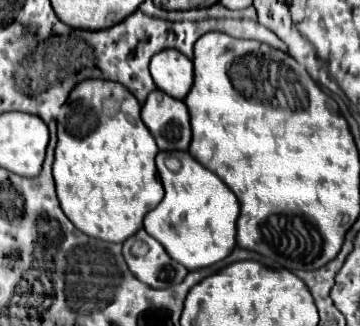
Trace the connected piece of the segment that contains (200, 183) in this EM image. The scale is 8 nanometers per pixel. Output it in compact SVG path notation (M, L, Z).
M185 151L169 153L181 161L179 171L169 171L165 167L167 153L157 155L157 171L165 187L163 201L145 215L145 231L157 239L169 257L177 263L193 269L209 267L225 259L235 247L235 223L239 217L239 201L233 191L199 161L195 161Z

